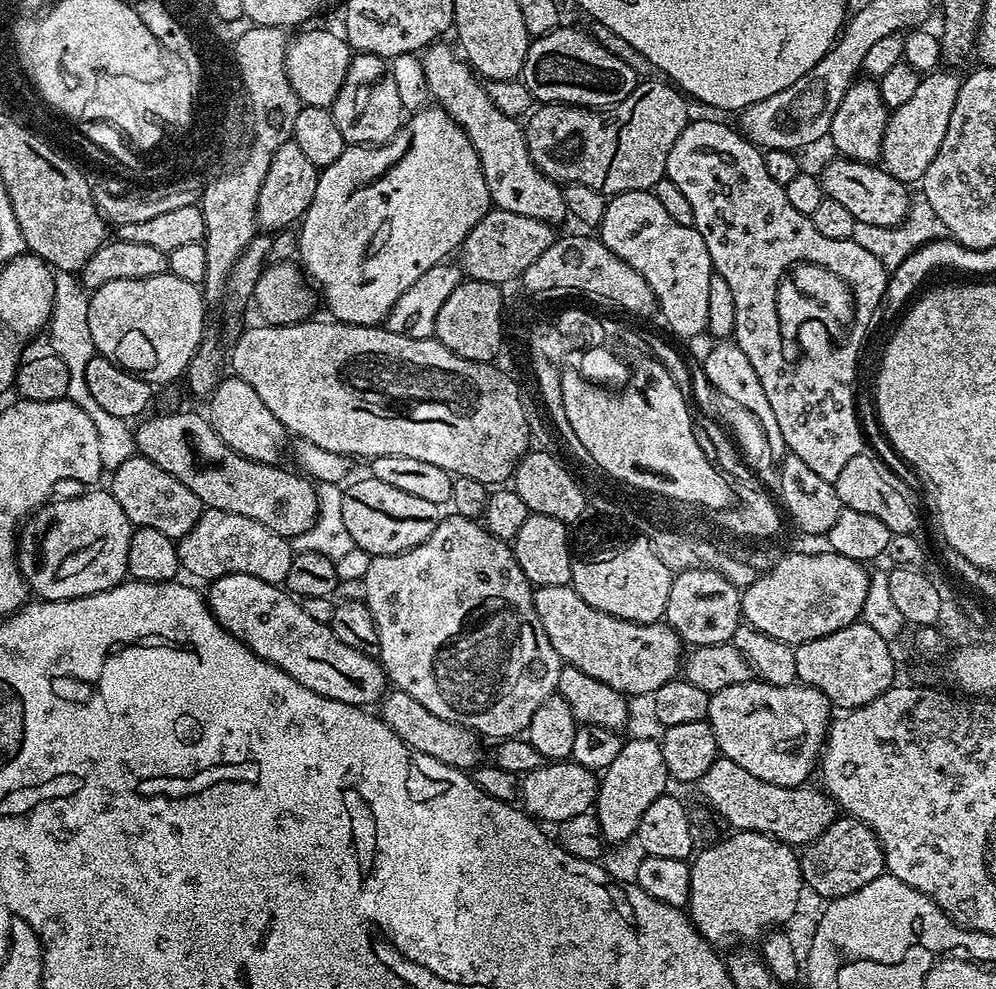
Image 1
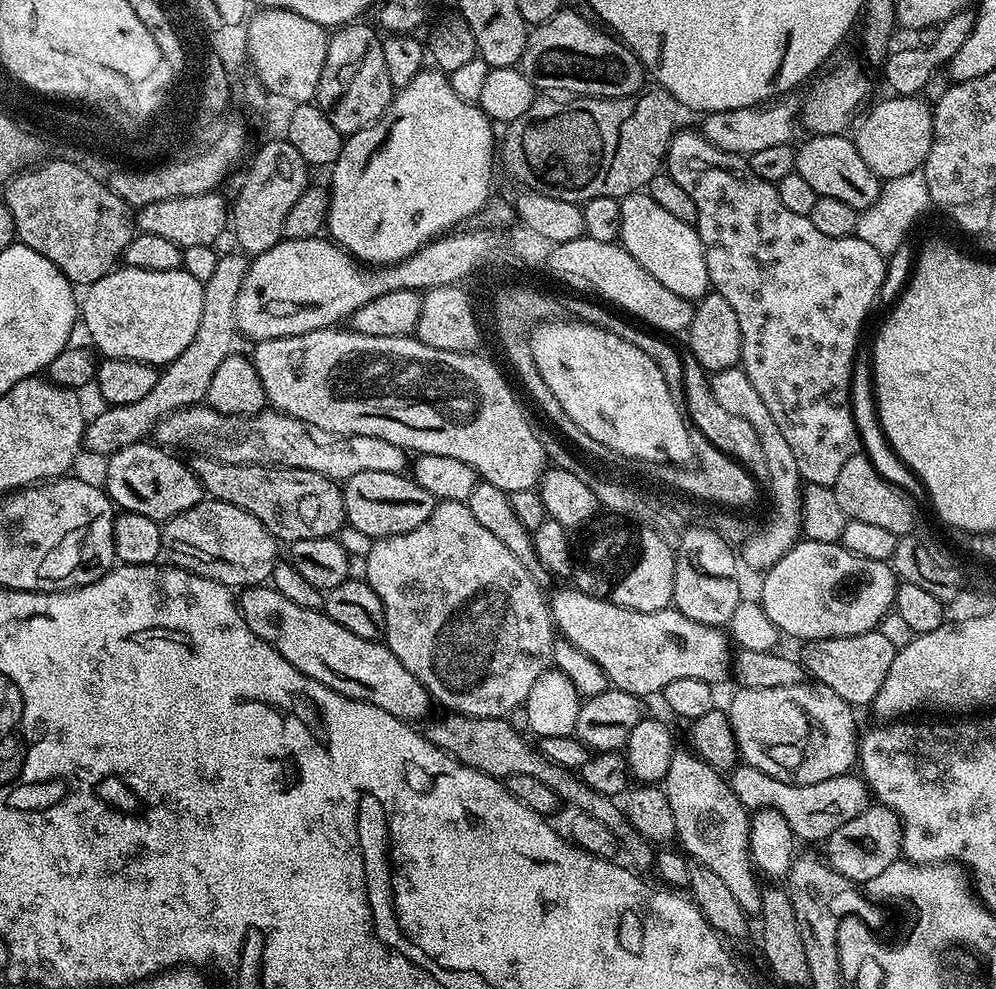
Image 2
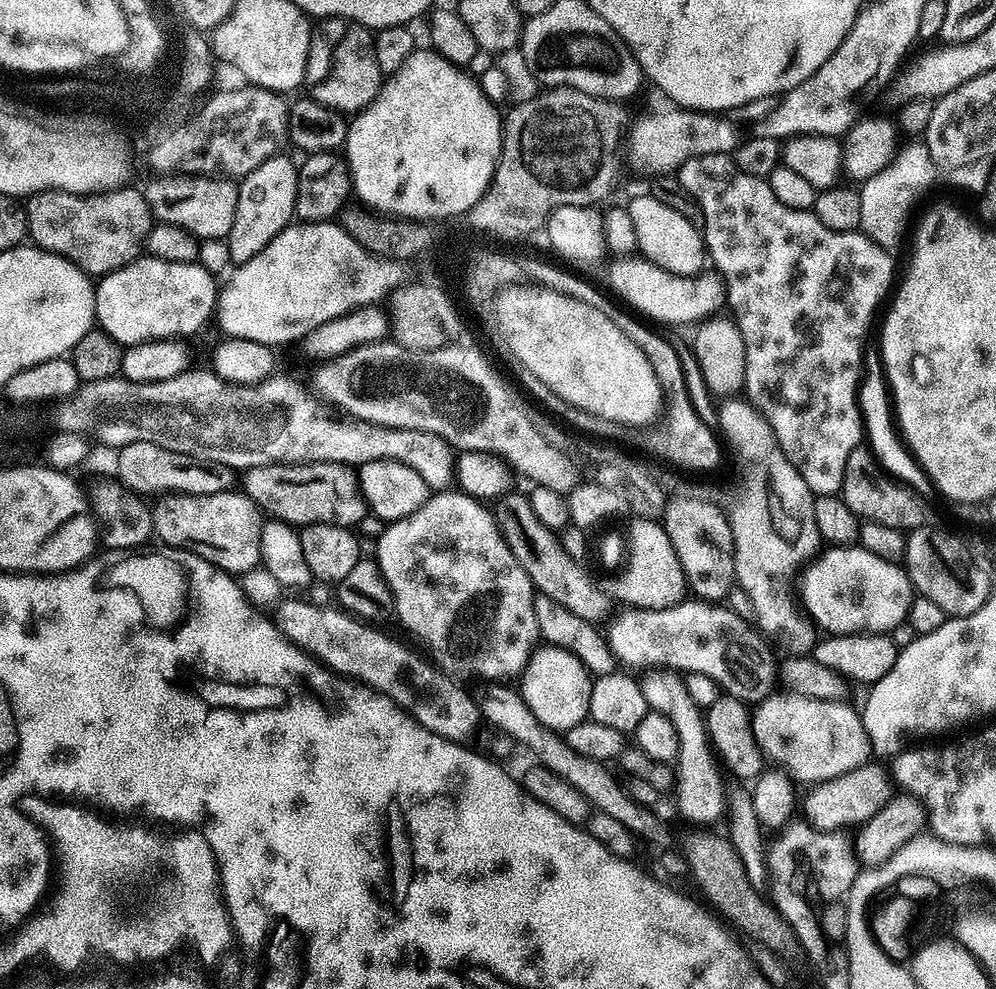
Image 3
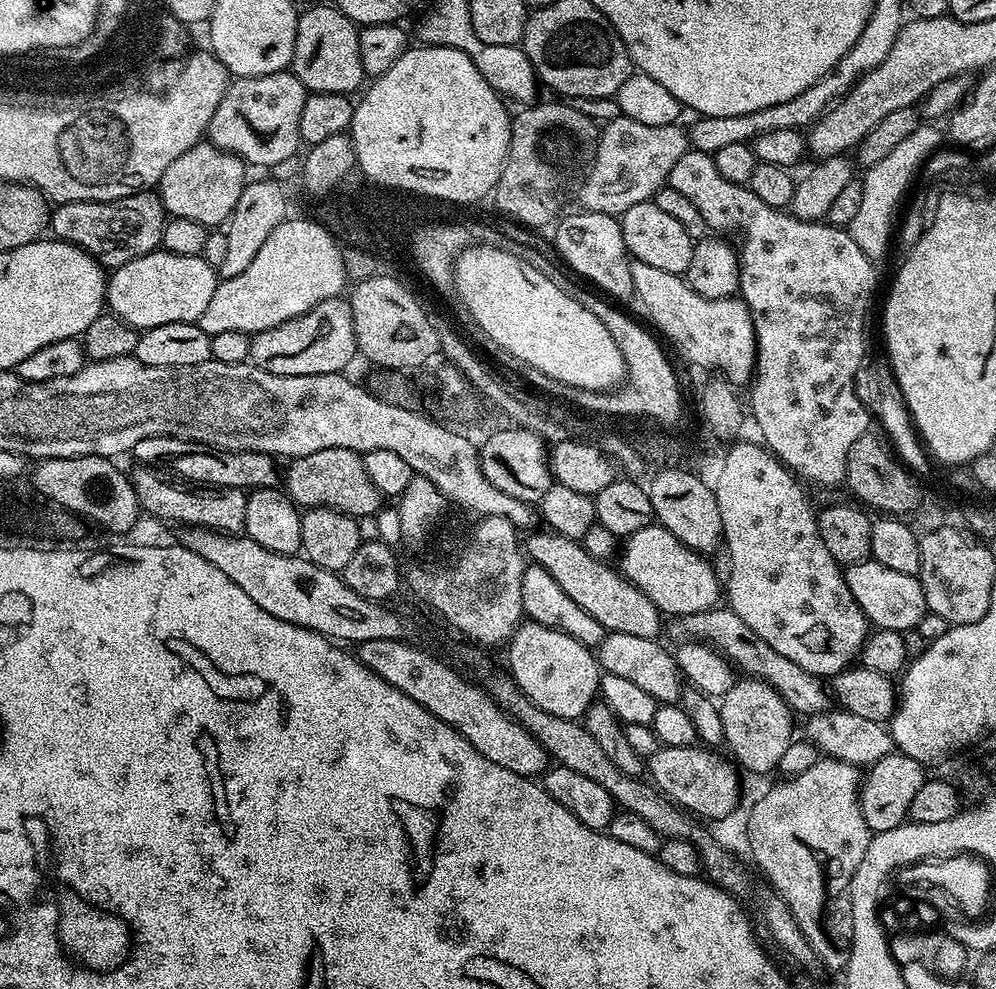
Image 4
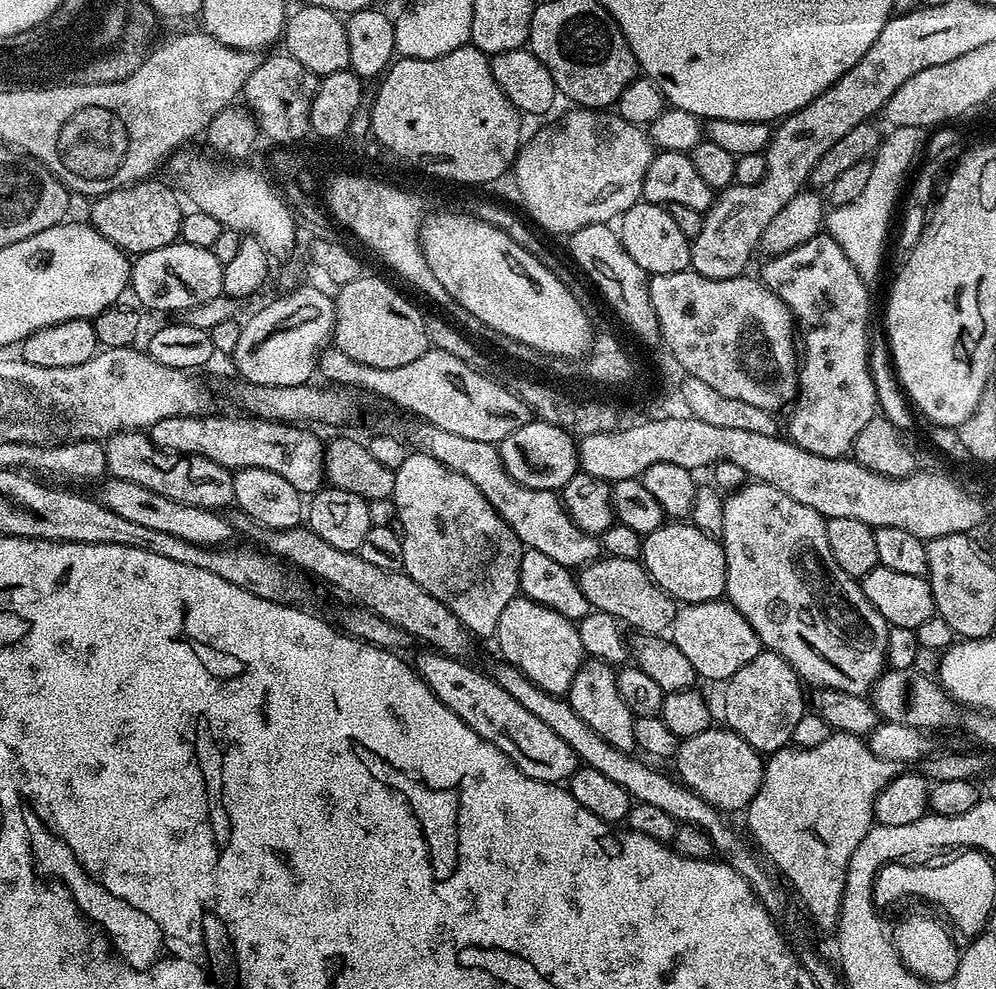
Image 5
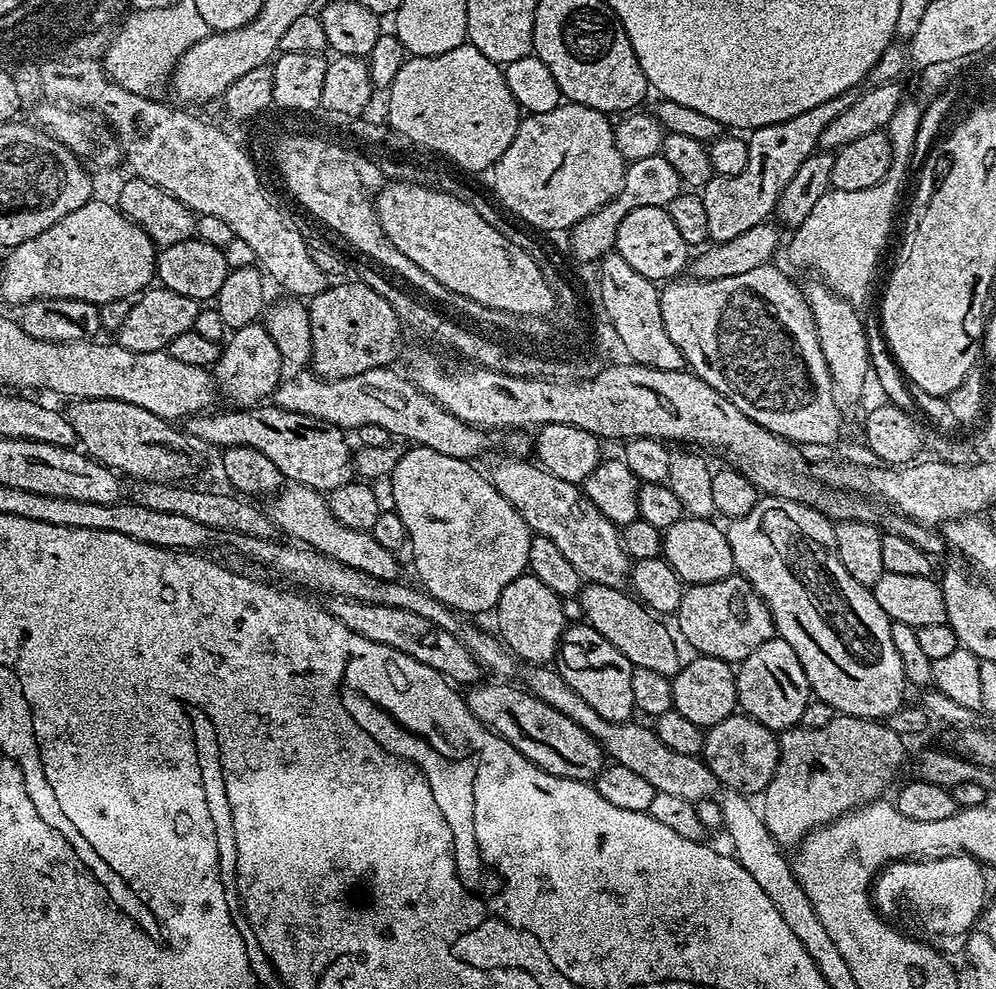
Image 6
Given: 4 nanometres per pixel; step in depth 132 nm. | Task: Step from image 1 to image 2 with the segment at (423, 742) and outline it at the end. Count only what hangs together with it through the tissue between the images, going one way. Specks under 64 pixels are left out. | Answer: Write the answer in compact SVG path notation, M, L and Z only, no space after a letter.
M444 714L441 720L431 720L427 721L428 728L423 729L424 737L434 746L438 746L438 750L482 774L497 778L506 778L510 774L534 774L534 778L546 782L546 786L550 786L550 790L554 790L568 806L571 806L574 800L580 800L587 805L597 799L596 792L590 790L590 786L586 786L573 769L563 768L546 759L539 747L534 746L533 741L531 744L511 724L511 719Z

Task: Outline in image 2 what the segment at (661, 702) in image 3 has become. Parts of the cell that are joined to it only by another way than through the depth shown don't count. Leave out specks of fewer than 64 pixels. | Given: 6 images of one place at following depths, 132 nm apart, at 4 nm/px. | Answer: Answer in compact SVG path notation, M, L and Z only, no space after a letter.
M678 748L671 756L670 769L662 781L662 787L670 801L670 810L674 813L675 837L680 840L681 849L695 863L700 863L722 879L731 891L738 905L750 920L759 919L762 912L761 885L758 886L756 872L751 859L751 853L744 851L744 820L749 817L749 811L741 800L734 794L731 783L723 776L719 769L710 766L700 756L689 749Z

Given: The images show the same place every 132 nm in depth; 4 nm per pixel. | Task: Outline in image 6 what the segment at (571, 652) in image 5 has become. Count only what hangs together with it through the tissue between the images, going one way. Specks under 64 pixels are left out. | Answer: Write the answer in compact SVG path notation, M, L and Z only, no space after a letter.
M530 574L514 578L502 590L502 598L498 598L494 609L496 624L500 627L498 636L517 661L525 660L523 663L528 666L544 666L557 659L560 635L566 627L561 601L550 586Z

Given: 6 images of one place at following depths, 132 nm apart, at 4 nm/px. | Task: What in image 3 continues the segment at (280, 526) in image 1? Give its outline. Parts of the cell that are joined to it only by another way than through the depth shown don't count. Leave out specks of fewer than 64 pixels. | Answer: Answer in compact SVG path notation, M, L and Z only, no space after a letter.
M334 462L313 464L267 464L243 473L242 490L271 519L293 526L337 524L352 528L369 515L355 467Z

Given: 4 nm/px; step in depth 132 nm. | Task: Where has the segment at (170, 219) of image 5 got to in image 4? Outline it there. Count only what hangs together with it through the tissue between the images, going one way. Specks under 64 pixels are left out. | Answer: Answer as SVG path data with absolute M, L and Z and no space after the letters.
M151 191L135 192L121 200L75 200L59 205L51 213L50 232L55 239L77 244L82 251L89 252L101 268L115 270L161 247L165 219L164 203L159 195Z

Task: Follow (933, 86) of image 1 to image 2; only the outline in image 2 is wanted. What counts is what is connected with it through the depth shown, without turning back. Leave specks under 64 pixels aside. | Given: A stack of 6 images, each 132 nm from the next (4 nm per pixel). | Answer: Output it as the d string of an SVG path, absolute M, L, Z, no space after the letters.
M895 94L887 98L889 100L880 100L867 109L868 117L859 121L860 129L858 124L856 136L854 135L858 154L862 154L862 162L866 162L866 166L870 166L870 170L874 170L881 181L902 178L902 174L923 169L934 134L932 108L926 101L920 100L924 98Z

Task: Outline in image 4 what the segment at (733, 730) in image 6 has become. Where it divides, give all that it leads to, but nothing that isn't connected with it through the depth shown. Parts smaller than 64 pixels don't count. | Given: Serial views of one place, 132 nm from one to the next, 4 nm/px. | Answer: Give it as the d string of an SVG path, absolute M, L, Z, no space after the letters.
M707 746L661 747L646 760L646 772L651 783L663 792L673 804L680 805L685 812L701 821L724 820L737 811L742 789L736 777L738 768L731 759L719 756L719 751Z

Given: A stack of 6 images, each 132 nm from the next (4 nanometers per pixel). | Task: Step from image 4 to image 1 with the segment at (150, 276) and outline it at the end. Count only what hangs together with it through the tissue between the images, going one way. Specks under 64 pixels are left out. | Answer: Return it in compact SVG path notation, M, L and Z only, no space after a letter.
M171 274L142 278L141 280L115 280L106 282L91 293L88 301L90 338L94 338L97 353L114 362L127 372L141 376L147 384L168 384L185 375L188 364L200 349L204 336L204 293L190 282Z

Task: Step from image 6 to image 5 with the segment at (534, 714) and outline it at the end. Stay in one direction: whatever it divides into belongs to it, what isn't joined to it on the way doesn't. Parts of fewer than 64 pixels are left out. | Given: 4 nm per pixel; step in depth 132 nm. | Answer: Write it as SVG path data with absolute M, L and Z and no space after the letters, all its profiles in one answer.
M435 650L424 651L414 660L414 667L426 686L430 686L437 698L450 706L450 710L454 710L474 734L498 746L498 750L510 757L522 774L547 784L560 784L576 773L576 752L554 730L550 730L546 722L516 702L491 675L483 676L478 669L464 664L468 662L463 659L445 656Z

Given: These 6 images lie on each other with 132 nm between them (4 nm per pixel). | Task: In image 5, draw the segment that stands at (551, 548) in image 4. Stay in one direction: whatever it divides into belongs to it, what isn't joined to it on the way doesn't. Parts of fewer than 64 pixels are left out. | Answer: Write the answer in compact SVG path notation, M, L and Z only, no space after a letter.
M597 558L579 569L578 579L582 594L590 601L593 609L612 615L621 625L637 628L645 636L660 636L671 629L677 601L668 592L659 588L651 574L644 569L640 560L630 558Z

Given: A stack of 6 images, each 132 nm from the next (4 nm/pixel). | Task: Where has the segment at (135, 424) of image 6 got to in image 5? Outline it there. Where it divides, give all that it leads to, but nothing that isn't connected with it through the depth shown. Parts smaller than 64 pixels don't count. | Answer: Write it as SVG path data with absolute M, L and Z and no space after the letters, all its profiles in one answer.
M140 430L114 432L103 445L108 472L115 479L138 482L138 486L146 486L146 490L154 490L154 494L199 508L224 510L234 501L233 473L210 458L164 452L152 441L151 435Z

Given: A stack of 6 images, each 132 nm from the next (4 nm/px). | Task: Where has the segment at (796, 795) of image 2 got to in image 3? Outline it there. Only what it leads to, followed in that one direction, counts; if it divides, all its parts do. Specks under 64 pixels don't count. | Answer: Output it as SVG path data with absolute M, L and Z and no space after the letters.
M867 762L842 774L834 777L833 780L826 780L817 783L808 797L803 797L802 812L813 828L821 832L835 832L837 830L848 830L851 824L863 826L870 818L878 815L894 795L894 780L889 769L884 768L875 762Z

